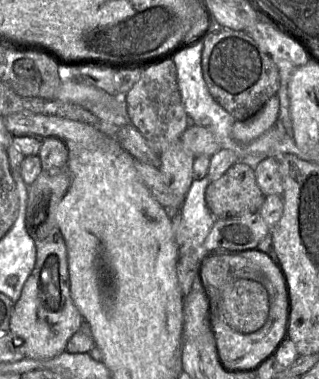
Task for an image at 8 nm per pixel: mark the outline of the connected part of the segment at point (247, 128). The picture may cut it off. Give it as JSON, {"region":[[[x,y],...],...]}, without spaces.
{"region":[[[275,94],[252,117],[245,121],[236,120],[232,126],[232,137],[239,143],[249,144],[277,123],[279,111],[280,102]]]}

